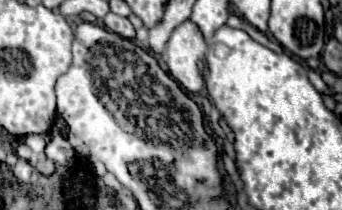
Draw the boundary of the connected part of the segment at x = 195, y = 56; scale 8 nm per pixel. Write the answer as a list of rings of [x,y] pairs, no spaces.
[[[184,21],[180,27],[174,29],[164,53],[168,73],[174,81],[180,83],[184,91],[192,95],[198,95],[204,87],[204,55],[206,43],[194,23]]]

